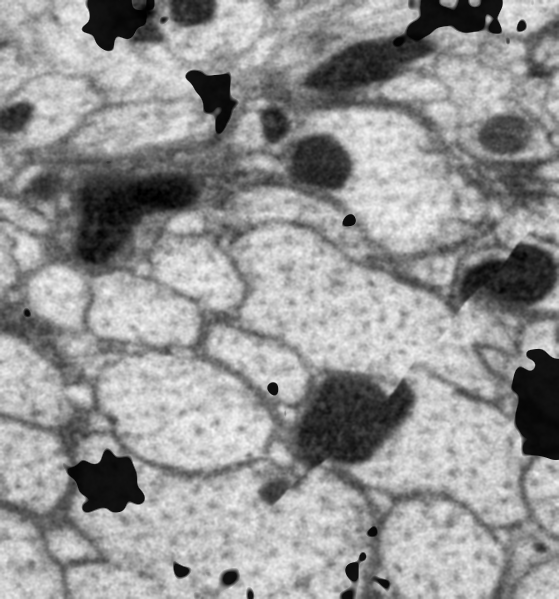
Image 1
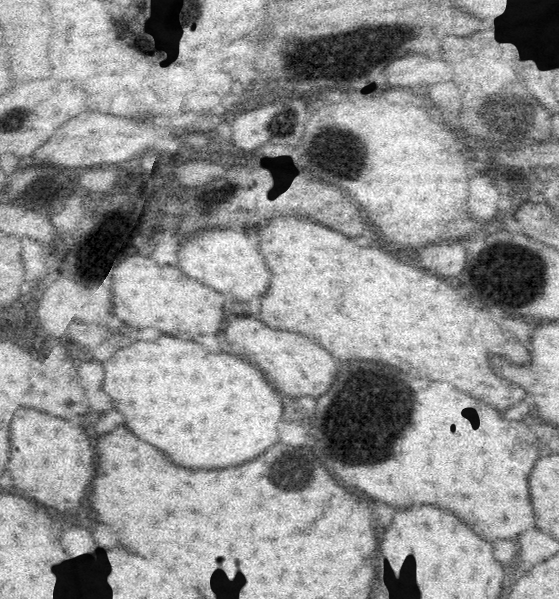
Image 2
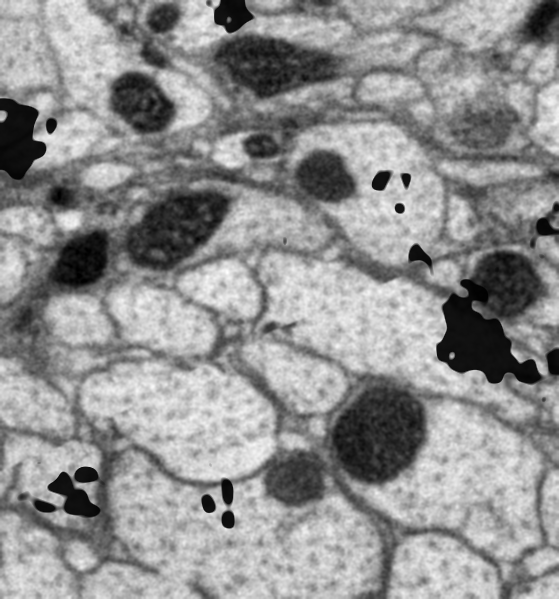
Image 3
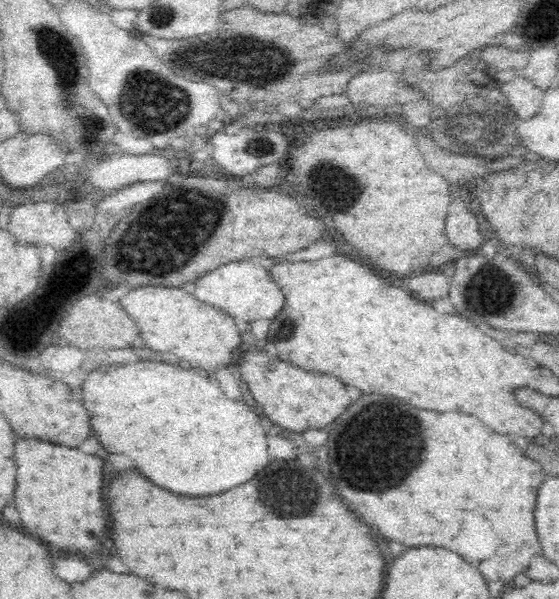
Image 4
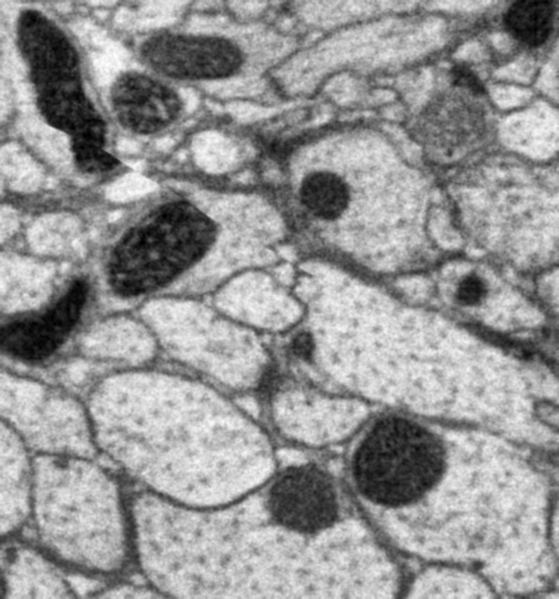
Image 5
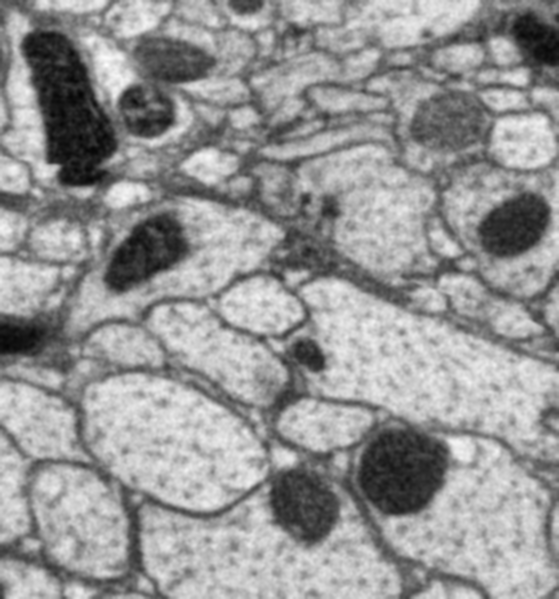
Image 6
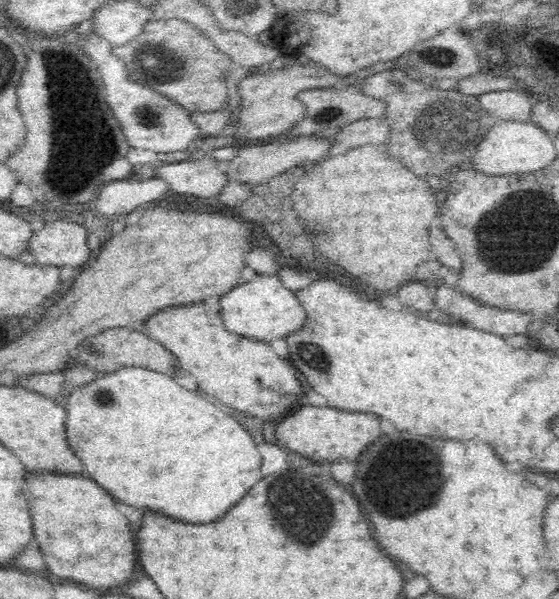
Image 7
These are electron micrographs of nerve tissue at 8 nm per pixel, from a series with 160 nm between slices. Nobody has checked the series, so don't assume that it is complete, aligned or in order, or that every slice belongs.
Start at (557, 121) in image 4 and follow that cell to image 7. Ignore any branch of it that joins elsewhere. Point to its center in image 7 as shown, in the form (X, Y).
(510, 147)

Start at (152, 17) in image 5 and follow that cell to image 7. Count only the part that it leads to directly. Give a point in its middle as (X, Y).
(121, 22)

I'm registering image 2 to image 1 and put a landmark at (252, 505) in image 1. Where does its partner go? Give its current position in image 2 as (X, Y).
(266, 487)

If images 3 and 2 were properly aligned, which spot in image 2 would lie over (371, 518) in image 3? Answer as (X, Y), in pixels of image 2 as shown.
(367, 512)

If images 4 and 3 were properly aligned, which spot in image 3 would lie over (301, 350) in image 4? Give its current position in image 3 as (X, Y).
(310, 346)

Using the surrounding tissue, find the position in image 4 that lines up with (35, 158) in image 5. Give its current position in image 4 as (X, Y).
(24, 153)

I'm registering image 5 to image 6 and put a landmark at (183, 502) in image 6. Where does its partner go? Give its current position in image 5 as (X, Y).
(187, 505)

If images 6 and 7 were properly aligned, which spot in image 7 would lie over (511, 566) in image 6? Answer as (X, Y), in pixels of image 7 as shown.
(504, 564)

